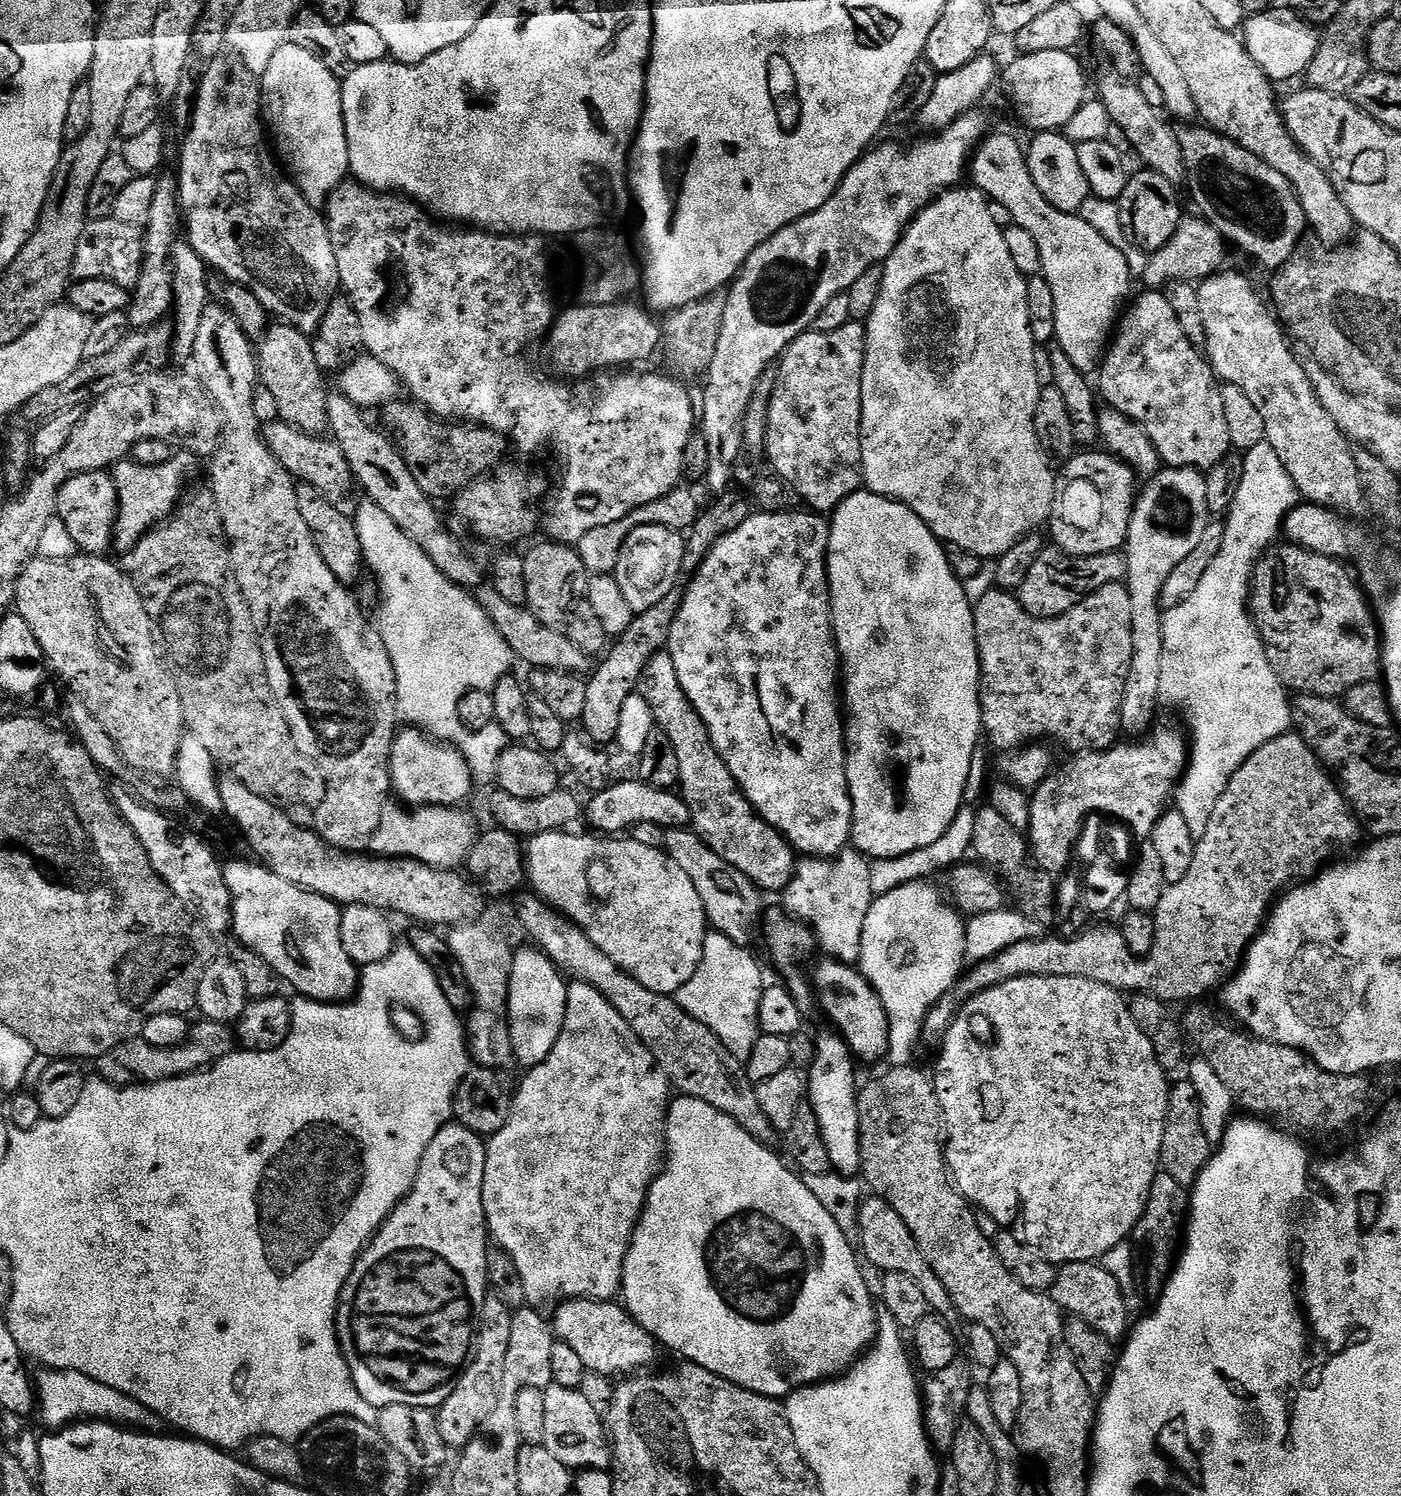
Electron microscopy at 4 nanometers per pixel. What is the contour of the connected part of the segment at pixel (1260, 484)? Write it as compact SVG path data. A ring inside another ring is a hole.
M1267 442L1243 453L1243 458L1242 482L1223 521L1222 550L1218 550L1214 562L1210 562L1210 570L1202 574L1198 590L1194 590L1194 594L1190 594L1186 602L1167 609L1162 622L1164 649L1160 694L1184 715L1189 728L1187 731L1190 733L1188 767L1184 769L1184 775L1176 785L1174 808L1182 814L1182 818L1186 818L1186 826L1195 841L1206 834L1206 826L1210 826L1210 814L1214 814L1218 798L1222 798L1226 786L1250 758L1250 754L1266 746L1266 742L1285 735L1293 727L1289 689L1285 688L1278 674L1274 674L1266 658L1264 643L1260 640L1260 634L1250 615L1250 585L1256 561L1269 546L1277 543L1285 516L1298 503L1298 493L1290 474L1286 474L1286 466L1278 462L1278 454L1274 454Z

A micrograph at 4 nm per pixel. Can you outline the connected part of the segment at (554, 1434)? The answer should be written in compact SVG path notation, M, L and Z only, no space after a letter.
M552 1383L543 1391L546 1406L544 1448L550 1450L550 1454L554 1454L558 1462L573 1470L607 1469L613 1463L614 1453L601 1412L590 1406L586 1394L582 1394L578 1388Z

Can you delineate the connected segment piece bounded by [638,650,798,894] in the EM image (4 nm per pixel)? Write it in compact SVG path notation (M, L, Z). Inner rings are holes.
M667 650L654 654L646 668L642 670L638 694L646 698L652 717L656 719L656 728L664 732L666 738L670 738L670 746L674 746L674 754L678 754L678 774L680 775L678 792L683 796L690 810L691 831L701 836L706 846L710 846L710 850L718 854L718 858L734 866L734 870L742 870L742 874L746 874L746 878L750 878L750 882L754 882L761 893L783 893L796 872L798 853L783 834L774 830L774 826L767 824L758 815L754 806L746 798L746 794L738 786L734 774L730 774L730 766L726 766L726 762L718 754L708 733L708 727L702 722L698 710L694 710L690 698L686 698L686 690L682 690L682 682L678 682L678 670L674 667L674 658L670 658Z

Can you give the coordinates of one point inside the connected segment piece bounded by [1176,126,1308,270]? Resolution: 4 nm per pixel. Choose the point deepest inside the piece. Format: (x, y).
(1250, 203)

